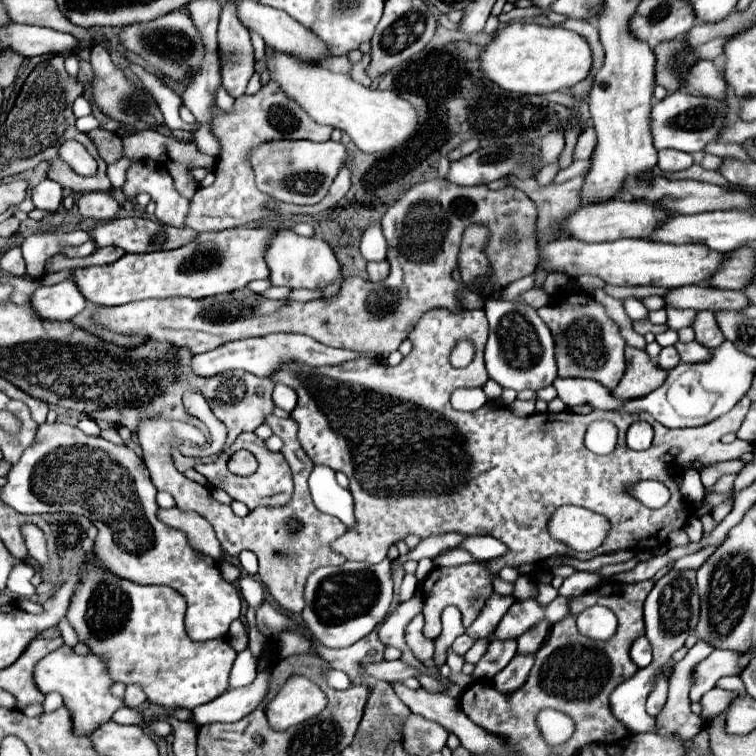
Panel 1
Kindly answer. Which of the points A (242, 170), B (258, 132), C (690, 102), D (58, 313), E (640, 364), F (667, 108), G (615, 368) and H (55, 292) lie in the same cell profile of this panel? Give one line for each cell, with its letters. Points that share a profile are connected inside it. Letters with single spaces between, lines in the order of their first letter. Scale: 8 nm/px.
A B
C F
D H
E
G

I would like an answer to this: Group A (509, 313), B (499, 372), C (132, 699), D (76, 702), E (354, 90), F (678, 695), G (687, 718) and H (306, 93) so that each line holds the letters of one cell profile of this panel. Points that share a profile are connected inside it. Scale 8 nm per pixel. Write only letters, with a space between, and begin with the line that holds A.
A B
C
D
E H
F G

